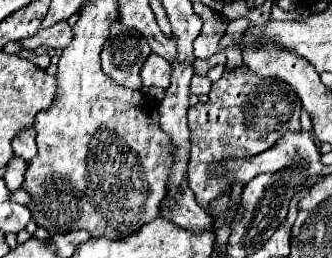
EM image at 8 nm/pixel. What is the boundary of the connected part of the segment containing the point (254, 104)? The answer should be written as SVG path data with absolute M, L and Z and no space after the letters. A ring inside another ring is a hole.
M247 68L237 72L223 72L221 80L213 82L209 100L187 110L191 130L191 160L187 182L195 194L197 204L209 212L213 200L229 194L231 180L217 176L219 162L261 154L271 148L271 144L275 144L283 132L299 132L299 112L299 98L295 92L291 92L291 88L287 88L287 84L283 84L283 80L263 80Z

